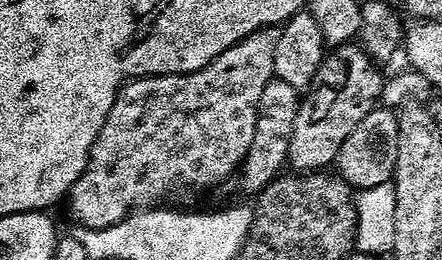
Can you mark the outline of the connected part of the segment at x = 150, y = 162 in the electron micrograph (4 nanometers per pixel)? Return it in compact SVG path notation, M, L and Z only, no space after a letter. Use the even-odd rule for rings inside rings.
M275 29L258 31L245 41L233 45L217 61L213 61L205 69L201 69L192 75L152 75L146 79L136 79L124 86L120 91L109 117L105 121L105 129L97 137L97 141L91 150L91 156L87 162L87 172L73 185L69 196L71 203L71 215L76 219L75 223L80 227L87 227L89 230L109 229L119 222L123 222L136 211L144 209L155 209L166 199L171 199L174 195L179 195L182 191L203 191L206 187L219 187L226 179L236 178L237 172L242 168L243 162L247 159L249 149L253 145L253 137L257 137L257 121L259 120L259 102L265 93L265 85L269 85L271 80L276 78L274 62L277 60L277 47L280 32Z

